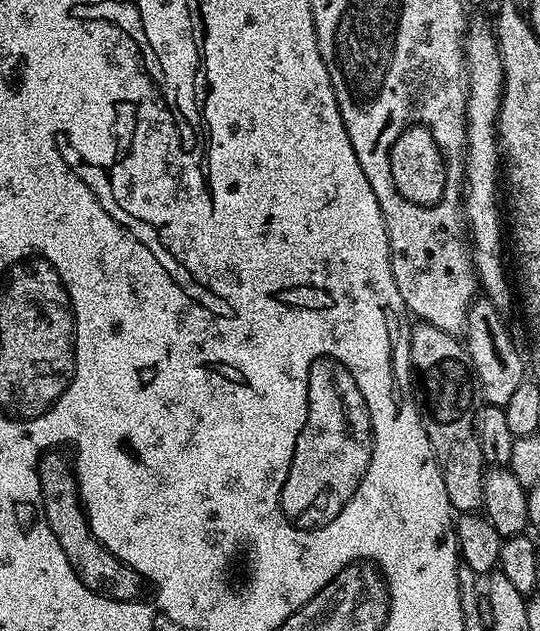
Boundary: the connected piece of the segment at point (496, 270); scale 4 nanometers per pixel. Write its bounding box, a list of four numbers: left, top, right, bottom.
[463,18,509,308]

